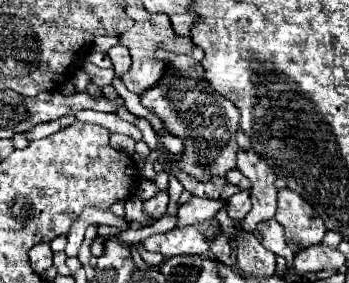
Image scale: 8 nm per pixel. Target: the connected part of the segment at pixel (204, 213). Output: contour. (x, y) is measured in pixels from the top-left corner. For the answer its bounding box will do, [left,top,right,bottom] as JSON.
[178,198,222,226]

